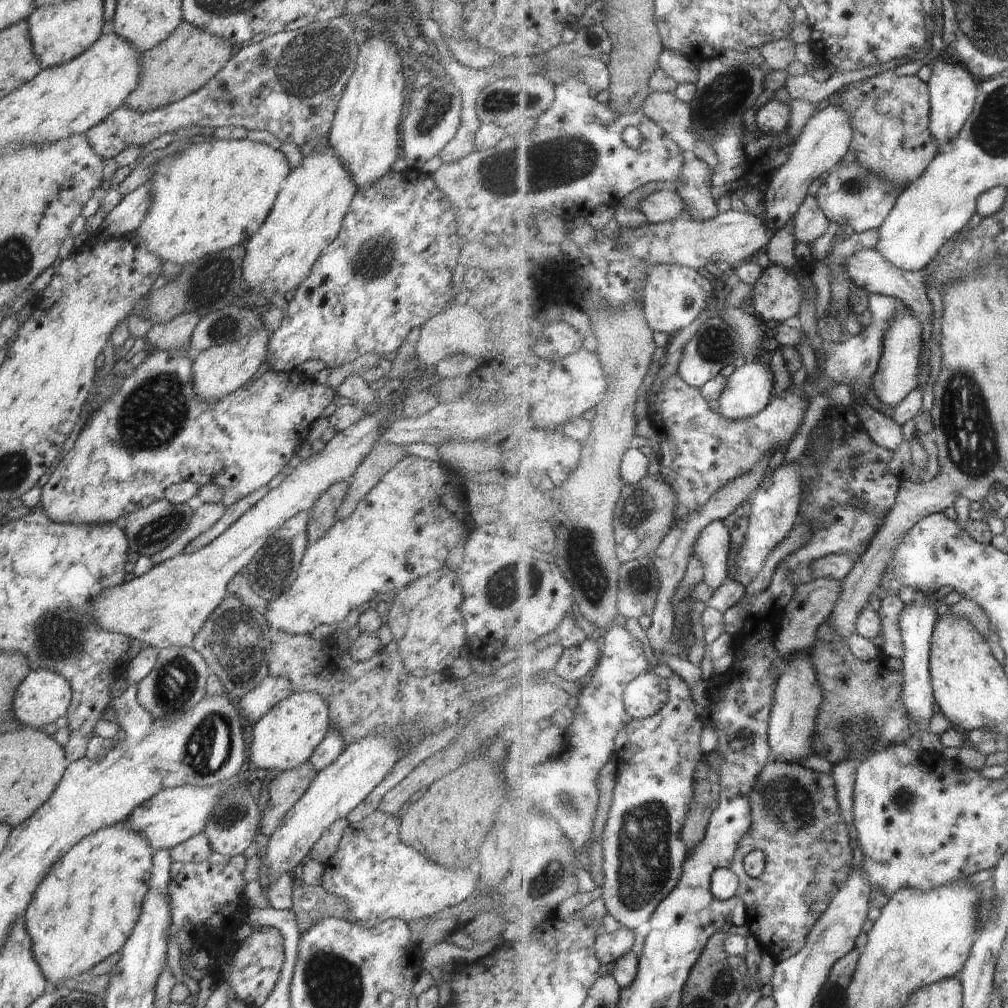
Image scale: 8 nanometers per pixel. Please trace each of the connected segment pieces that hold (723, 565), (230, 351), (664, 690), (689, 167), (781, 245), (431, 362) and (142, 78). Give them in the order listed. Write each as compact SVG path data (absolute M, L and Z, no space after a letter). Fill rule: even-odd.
M725 519L712 521L702 531L696 550L694 555L700 555L706 567L705 581L716 592L730 579L733 538Z
M265 328L257 329L255 333L246 335L239 341L211 346L197 353L192 360L192 386L196 396L208 404L219 403L257 377L265 362L269 336L269 331Z
M653 671L642 675L627 686L625 703L628 712L638 720L658 715L671 702L669 679Z
M687 156L676 190L684 199L686 210L698 219L710 220L720 214L718 201L712 196L712 176L708 161Z
M794 218L784 228L778 228L775 231L766 251L774 265L790 269L798 264L798 256L796 256L796 244L798 243L797 224Z
M464 302L451 303L444 311L427 320L420 330L416 343L416 357L421 366L434 367L445 356L464 353L478 358L486 350L486 319Z
M182 20L164 42L140 55L139 83L127 96L124 106L146 113L190 96L224 68L235 49L228 41Z

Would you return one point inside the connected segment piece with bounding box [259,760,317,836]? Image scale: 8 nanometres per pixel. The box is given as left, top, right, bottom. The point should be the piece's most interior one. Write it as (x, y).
(291, 785)

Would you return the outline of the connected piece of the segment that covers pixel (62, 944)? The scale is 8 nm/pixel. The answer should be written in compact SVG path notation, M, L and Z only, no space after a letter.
M118 823L83 838L52 865L50 877L46 877L36 887L23 914L32 954L50 989L61 981L88 973L96 964L123 947L142 912L150 886L153 853L142 833L130 830L126 823Z

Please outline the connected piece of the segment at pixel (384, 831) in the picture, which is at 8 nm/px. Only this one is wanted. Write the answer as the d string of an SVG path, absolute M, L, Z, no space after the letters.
M374 811L361 821L349 823L342 834L337 851L325 862L321 885L334 896L341 898L349 908L349 920L371 929L388 919L404 922L426 916L434 916L442 909L450 908L466 900L479 885L478 880L468 878L466 869L449 869L426 860L412 847L399 839L400 818Z

